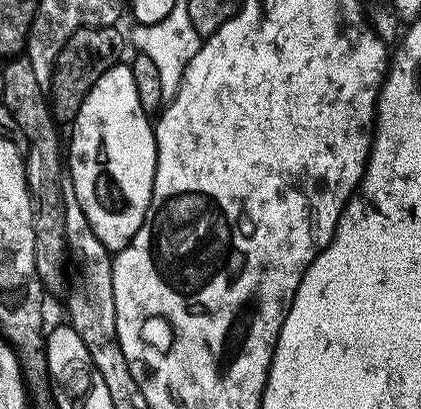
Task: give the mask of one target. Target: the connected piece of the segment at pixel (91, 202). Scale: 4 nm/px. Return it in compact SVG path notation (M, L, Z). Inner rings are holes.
M130 63L114 64L97 78L70 128L71 145L65 148L69 186L81 202L81 210L85 210L97 242L114 254L129 246L133 234L147 222L157 166L153 120L137 98Z

